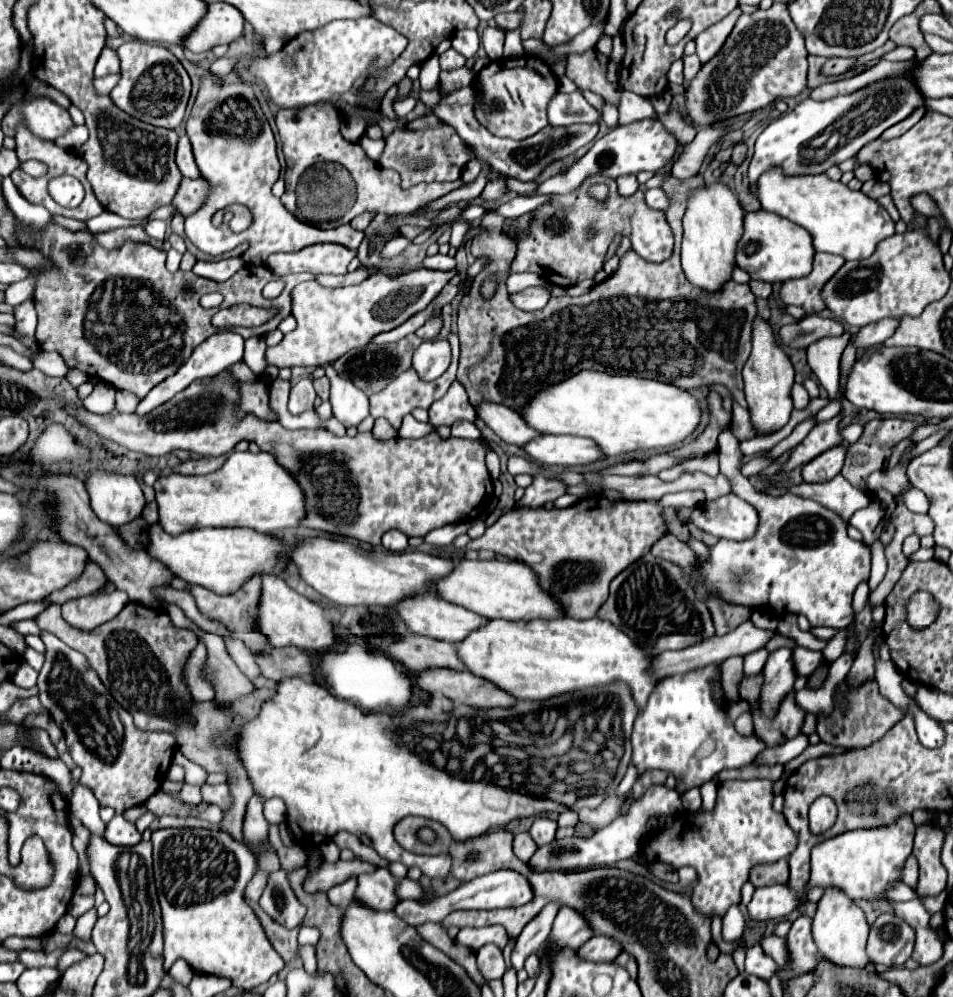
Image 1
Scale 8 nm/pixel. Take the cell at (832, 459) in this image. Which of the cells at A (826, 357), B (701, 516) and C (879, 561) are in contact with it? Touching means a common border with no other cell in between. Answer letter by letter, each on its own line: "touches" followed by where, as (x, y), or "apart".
A: apart
B: apart
C: apart

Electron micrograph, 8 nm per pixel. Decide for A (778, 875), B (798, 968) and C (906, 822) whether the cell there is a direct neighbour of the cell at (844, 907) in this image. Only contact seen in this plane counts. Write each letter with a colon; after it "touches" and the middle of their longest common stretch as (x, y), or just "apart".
A: apart
B: touches (813, 938)
C: touches (843, 891)

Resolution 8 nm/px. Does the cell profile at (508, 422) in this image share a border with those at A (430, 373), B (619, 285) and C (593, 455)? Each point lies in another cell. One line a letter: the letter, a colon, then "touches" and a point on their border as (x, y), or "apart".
A: apart
B: touches (499, 403)
C: touches (533, 439)

